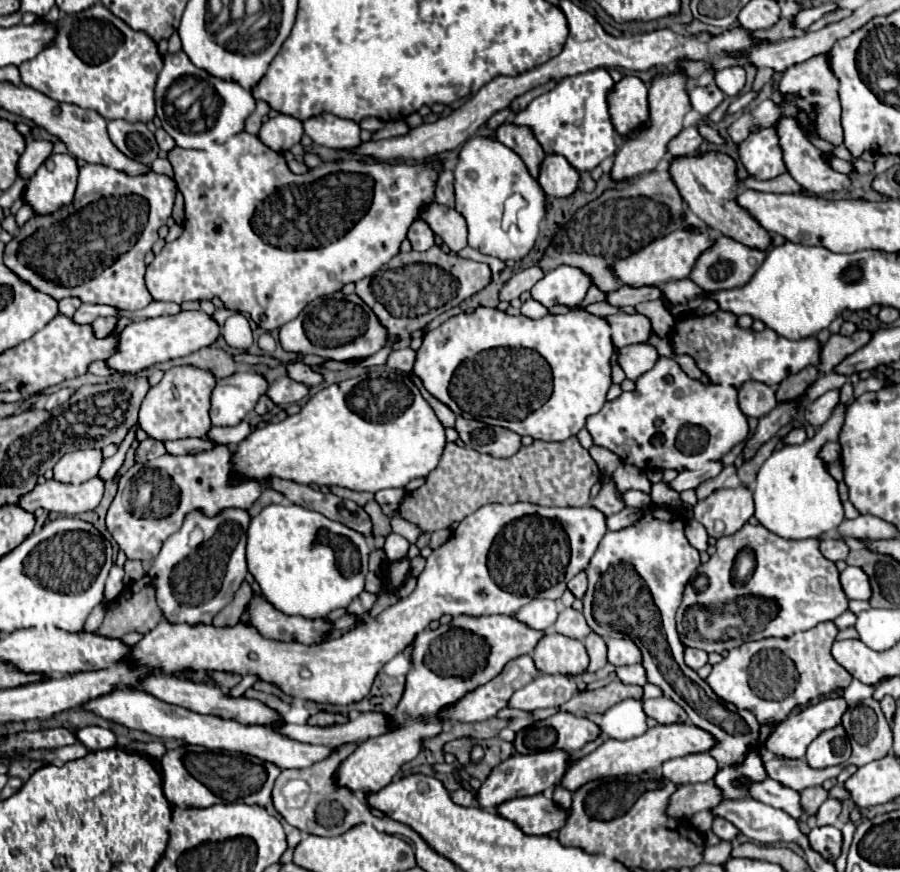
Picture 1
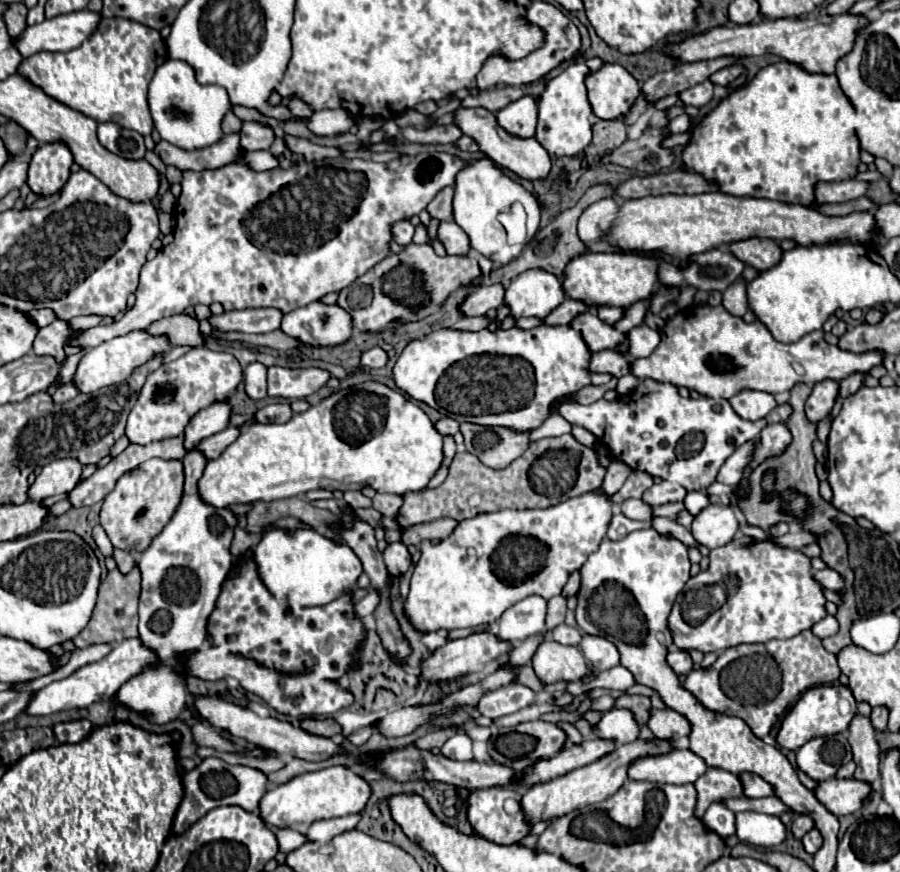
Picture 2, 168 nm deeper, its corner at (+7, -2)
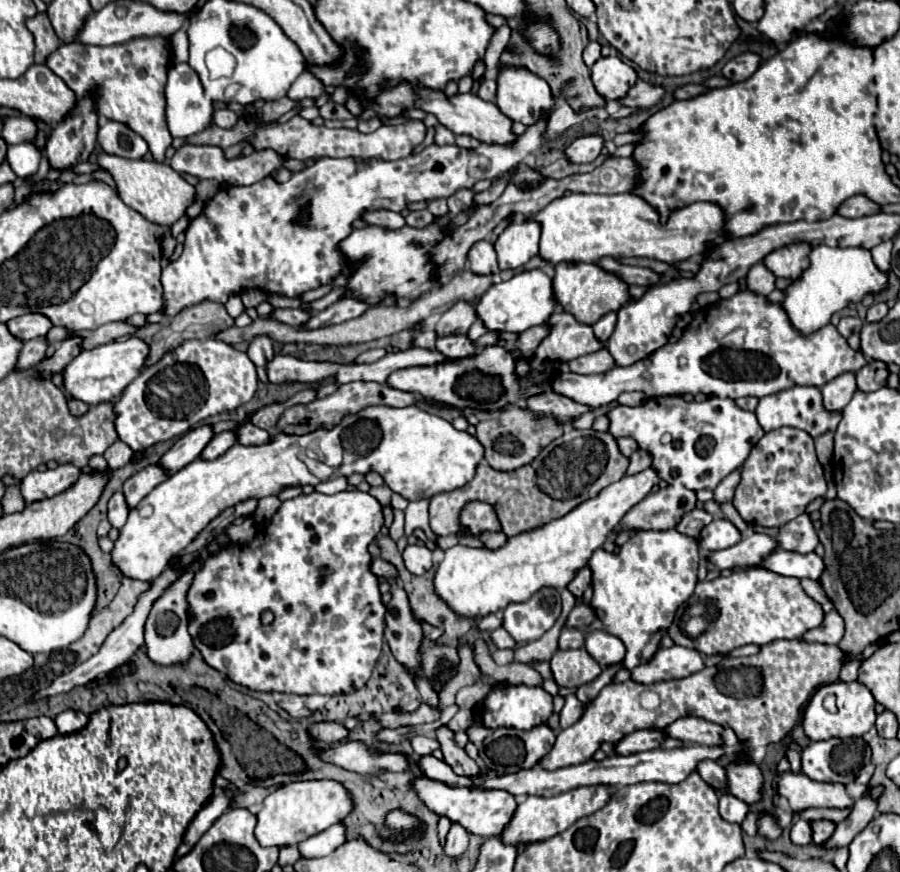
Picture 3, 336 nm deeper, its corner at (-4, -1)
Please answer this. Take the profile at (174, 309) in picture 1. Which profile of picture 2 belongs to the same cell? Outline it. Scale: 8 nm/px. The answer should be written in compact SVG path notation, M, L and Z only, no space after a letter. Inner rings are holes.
M248 308L248 310L232 310L222 312L218 316L210 316L208 322L218 332L246 332L246 334L266 334L280 328L282 312L276 308Z

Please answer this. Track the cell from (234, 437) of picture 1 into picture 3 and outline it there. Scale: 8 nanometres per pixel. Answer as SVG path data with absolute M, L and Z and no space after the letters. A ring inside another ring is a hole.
M122 491L115 492L115 495L113 495L111 501L109 501L109 523L111 523L115 529L123 527L123 523L127 521L127 513L129 513L129 507L127 507L125 495Z

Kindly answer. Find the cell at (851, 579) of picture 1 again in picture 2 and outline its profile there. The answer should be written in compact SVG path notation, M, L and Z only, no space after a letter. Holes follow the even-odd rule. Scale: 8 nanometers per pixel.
M830 568L820 570L820 572L816 572L816 580L820 580L820 584L828 590L834 590L840 594L846 590L846 582L844 582L842 574L838 574L836 570L830 570Z

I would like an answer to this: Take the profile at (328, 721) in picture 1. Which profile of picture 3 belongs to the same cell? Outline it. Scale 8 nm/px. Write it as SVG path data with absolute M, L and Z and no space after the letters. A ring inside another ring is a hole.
M321 721L321 723L313 723L309 727L309 735L317 741L323 741L323 743L339 743L347 737L347 729L341 723Z

